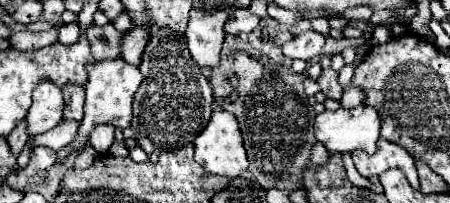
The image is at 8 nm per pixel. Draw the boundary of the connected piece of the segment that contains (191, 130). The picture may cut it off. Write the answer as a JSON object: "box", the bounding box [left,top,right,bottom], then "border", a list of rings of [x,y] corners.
{"box":[123,26,213,154],"border":[[[149,26],[149,42],[143,50],[139,70],[143,82],[133,98],[133,122],[123,130],[125,140],[133,138],[147,154],[161,154],[191,144],[211,118],[213,92],[207,76],[193,62],[179,32],[165,26]]]}

